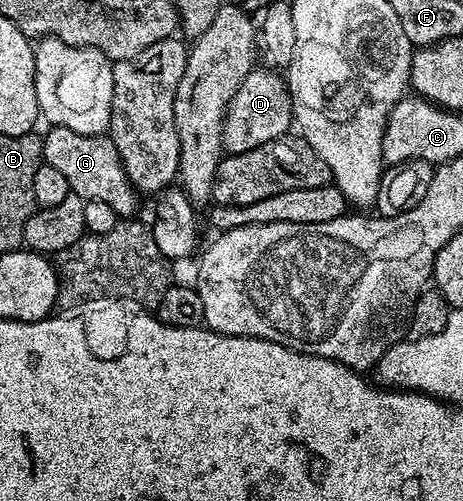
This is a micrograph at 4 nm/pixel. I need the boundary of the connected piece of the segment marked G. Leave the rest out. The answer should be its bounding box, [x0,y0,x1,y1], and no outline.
[41,126,139,220]

